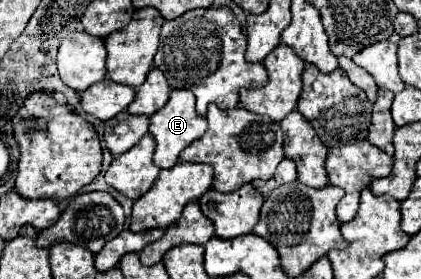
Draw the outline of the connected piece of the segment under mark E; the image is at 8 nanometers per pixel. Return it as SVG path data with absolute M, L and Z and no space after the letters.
M174 89L170 93L168 103L164 105L162 111L154 113L150 117L150 135L154 135L156 139L156 153L154 153L154 163L160 169L170 169L178 163L178 155L184 147L188 147L192 141L196 141L198 137L202 137L206 131L206 119L200 117L194 109L194 93L190 91L180 91Z

